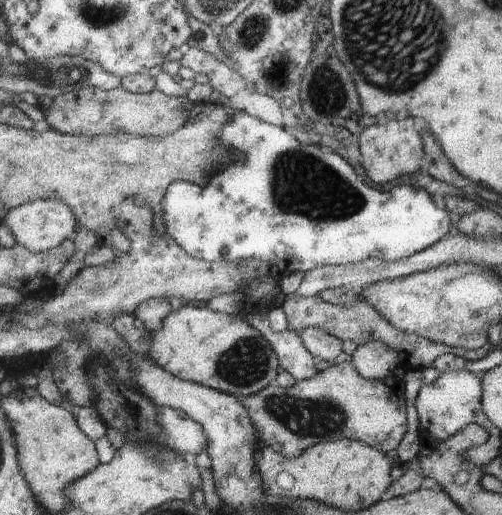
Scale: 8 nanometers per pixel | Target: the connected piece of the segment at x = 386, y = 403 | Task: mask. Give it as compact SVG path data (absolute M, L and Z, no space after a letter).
M350 358L335 361L313 379L298 381L287 389L279 385L240 399L257 428L261 445L284 457L299 457L309 447L343 439L368 445L381 454L394 455L405 433L405 401L384 380L363 379Z

